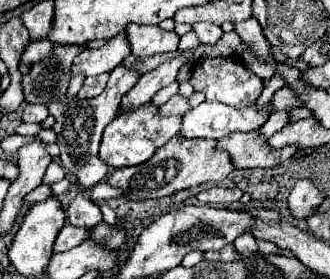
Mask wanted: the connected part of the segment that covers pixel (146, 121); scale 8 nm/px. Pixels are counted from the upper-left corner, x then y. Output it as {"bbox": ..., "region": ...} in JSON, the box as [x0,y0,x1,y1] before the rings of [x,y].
{"bbox":[100,103,182,169],"region":[[[146,103],[136,111],[128,111],[128,113],[122,111],[120,115],[116,115],[112,119],[112,123],[102,133],[100,159],[106,165],[114,167],[114,169],[140,165],[144,161],[148,161],[168,139],[178,135],[180,127],[182,127],[182,117],[180,115],[176,115],[176,117],[160,117],[158,107],[154,107],[152,103]]]}

